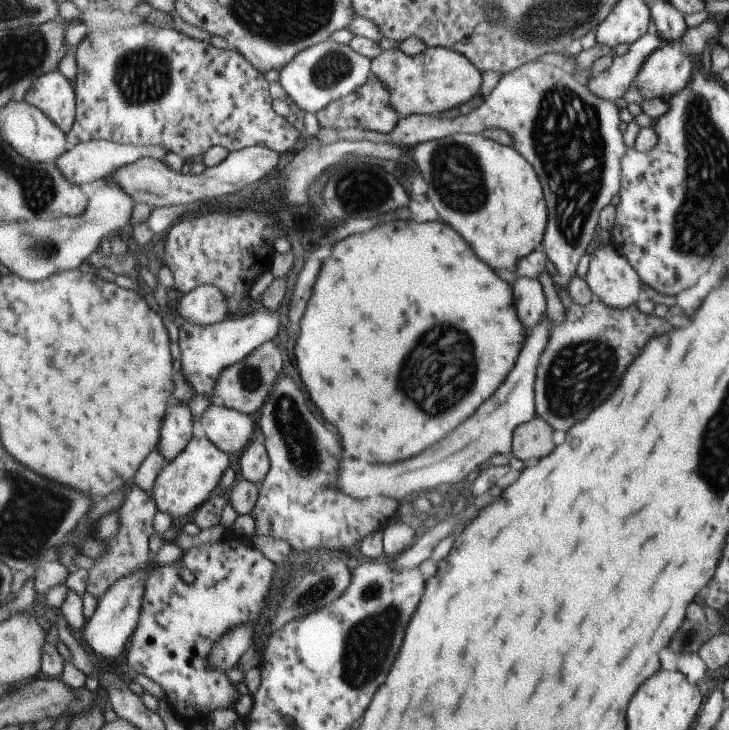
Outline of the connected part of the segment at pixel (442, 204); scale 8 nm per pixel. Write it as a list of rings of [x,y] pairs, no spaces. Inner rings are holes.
[[[457,133],[417,145],[415,160],[429,182],[429,200],[439,210],[441,218],[455,226],[455,230],[475,246],[479,258],[483,258],[491,268],[517,274],[519,261],[542,249],[549,221],[548,202],[535,168],[515,147],[499,144],[482,134]],[[463,180],[471,180],[471,186]]]

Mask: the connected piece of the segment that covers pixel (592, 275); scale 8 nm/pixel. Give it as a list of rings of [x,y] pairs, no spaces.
[[[611,244],[596,248],[589,257],[584,281],[593,298],[615,308],[625,308],[640,300],[638,274]]]

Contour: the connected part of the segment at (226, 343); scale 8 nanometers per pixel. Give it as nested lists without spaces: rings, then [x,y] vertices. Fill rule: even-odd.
[[[265,307],[259,310],[231,314],[219,324],[201,326],[191,321],[183,320],[179,327],[179,347],[181,350],[181,372],[188,384],[193,388],[194,394],[206,394],[211,402],[218,399],[215,384],[222,376],[224,369],[237,365],[245,360],[259,346],[273,340],[279,332],[279,320],[273,314],[275,310]]]

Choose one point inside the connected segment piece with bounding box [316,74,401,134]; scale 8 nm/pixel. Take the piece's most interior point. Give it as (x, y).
(370, 108)

